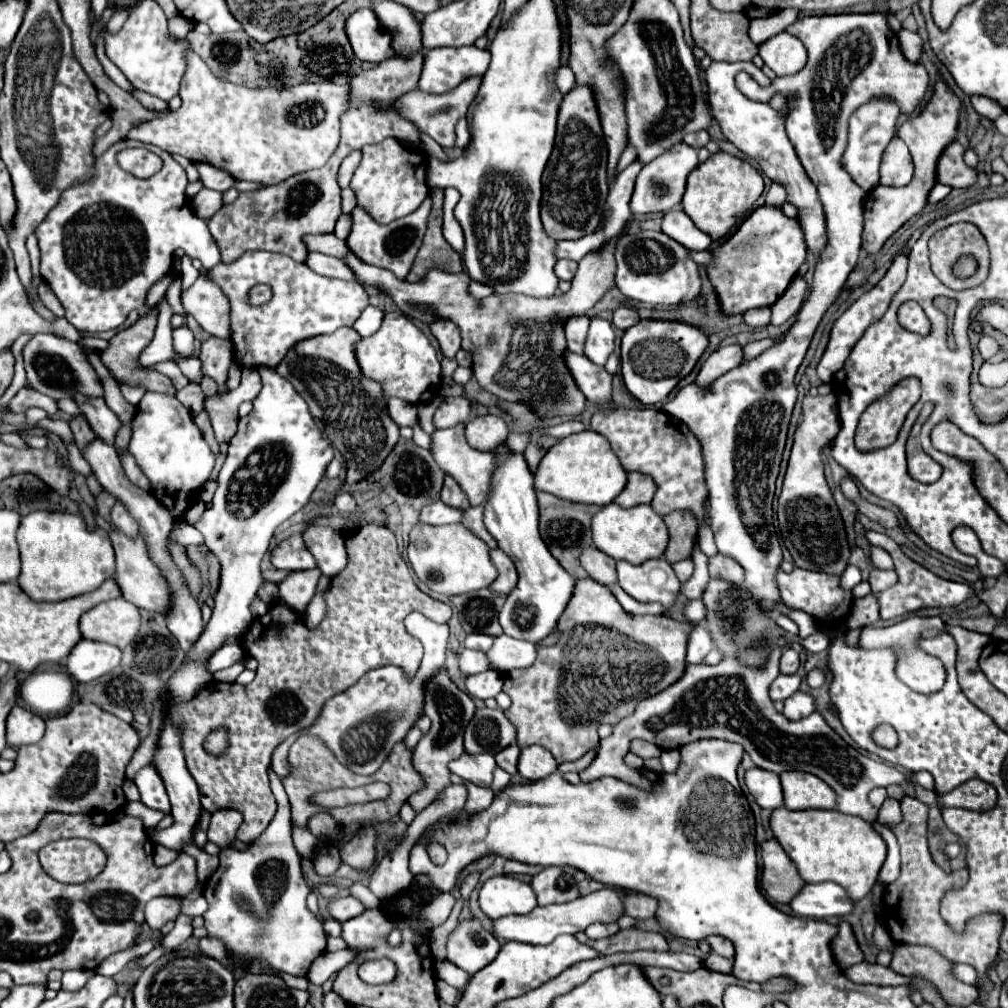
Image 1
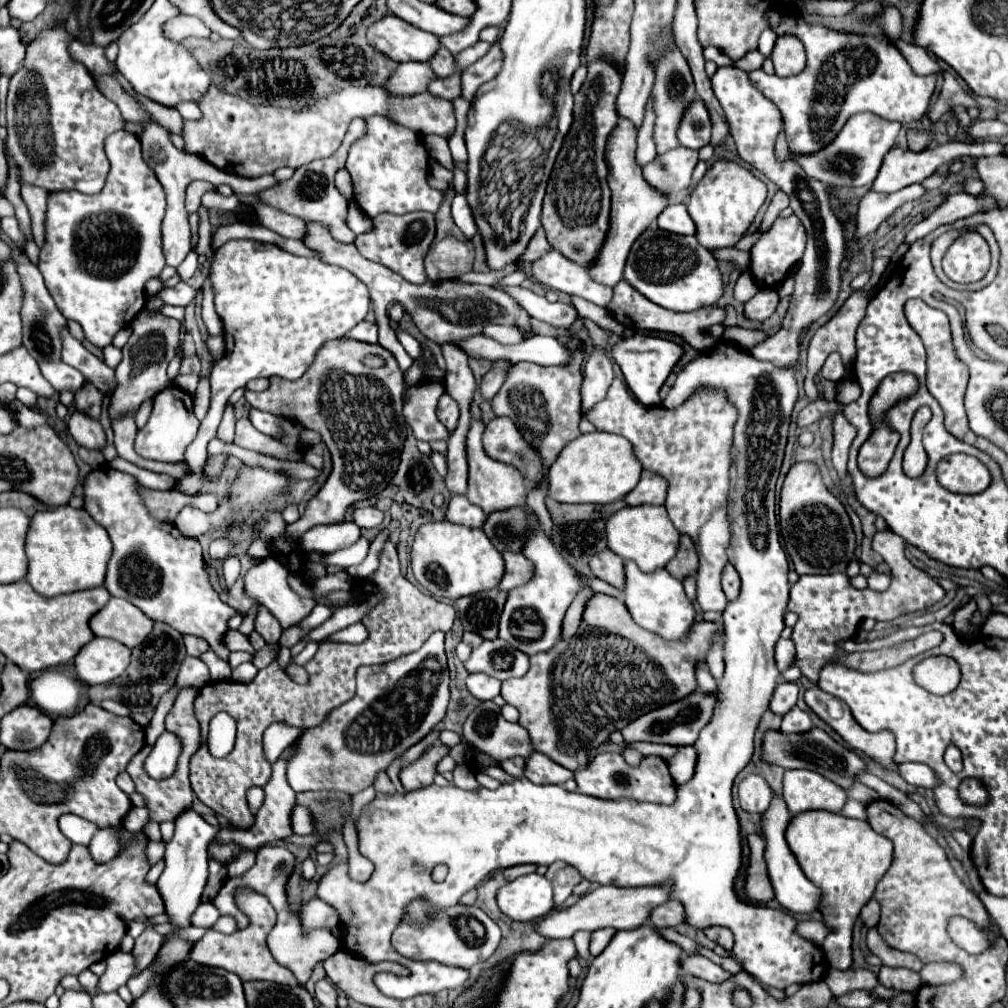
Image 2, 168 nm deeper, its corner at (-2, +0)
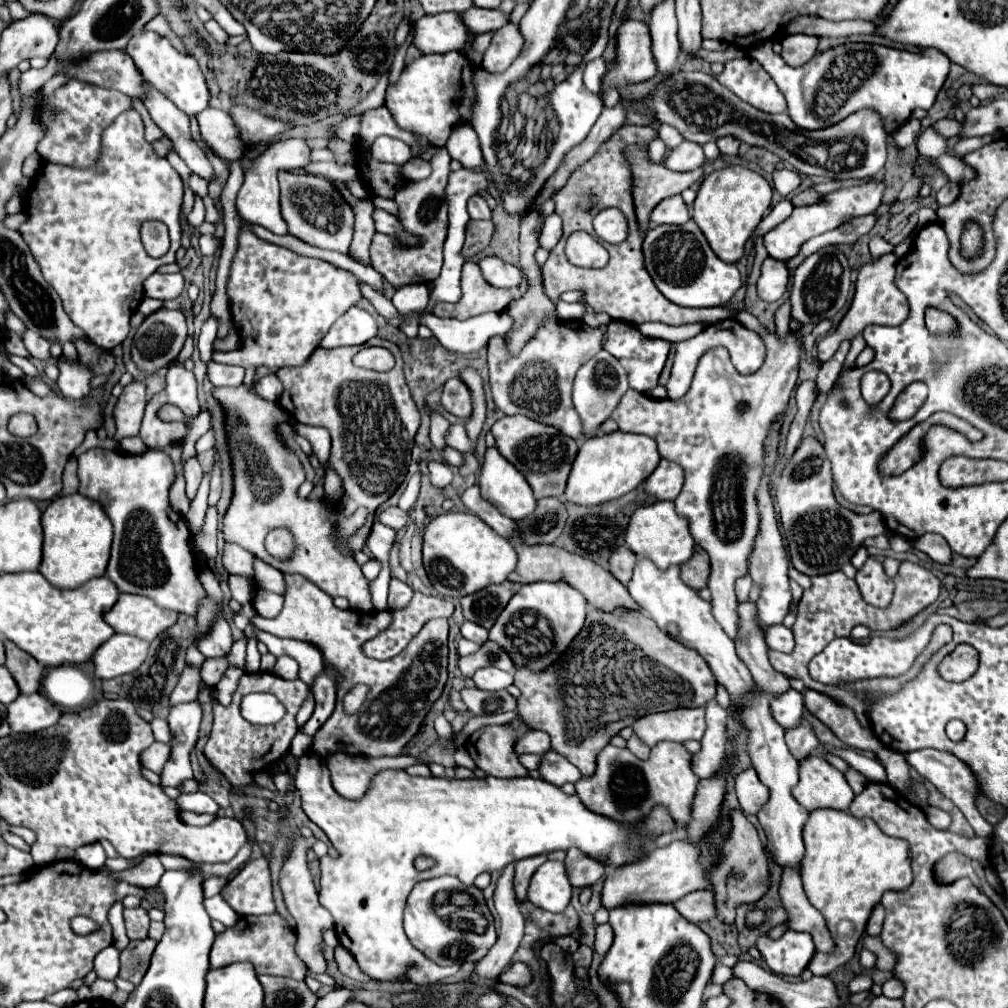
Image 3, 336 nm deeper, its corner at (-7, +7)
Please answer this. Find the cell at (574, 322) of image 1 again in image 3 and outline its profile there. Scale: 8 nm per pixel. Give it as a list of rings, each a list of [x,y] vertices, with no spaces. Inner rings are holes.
[[[486,256],[478,260],[478,266],[484,274],[484,278],[498,288],[510,288],[510,286],[520,286],[522,282],[522,272],[520,268],[500,260],[498,256]]]

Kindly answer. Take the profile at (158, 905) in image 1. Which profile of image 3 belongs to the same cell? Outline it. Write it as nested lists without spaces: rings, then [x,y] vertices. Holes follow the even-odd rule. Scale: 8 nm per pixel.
[[[144,938],[144,940],[130,940],[130,944],[122,950],[122,956],[120,956],[120,978],[132,982],[134,986],[138,986],[148,970],[148,964],[150,964],[150,956],[156,948],[156,942],[150,940],[150,938]]]

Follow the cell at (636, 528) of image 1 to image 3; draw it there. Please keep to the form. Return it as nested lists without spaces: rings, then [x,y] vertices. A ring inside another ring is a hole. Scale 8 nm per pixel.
[[[654,502],[652,506],[638,508],[626,530],[626,544],[636,556],[650,558],[662,570],[668,566],[680,566],[690,560],[690,554],[694,554],[694,538],[690,536],[688,520],[676,512],[672,502]]]

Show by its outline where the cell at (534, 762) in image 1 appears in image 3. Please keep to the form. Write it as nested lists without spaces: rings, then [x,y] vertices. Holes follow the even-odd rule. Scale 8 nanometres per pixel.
[[[554,750],[544,754],[542,764],[540,764],[540,774],[542,774],[542,778],[546,782],[550,782],[554,786],[562,786],[566,782],[574,784],[574,782],[578,782],[582,778],[580,770],[574,764],[570,764],[564,756],[554,752]]]

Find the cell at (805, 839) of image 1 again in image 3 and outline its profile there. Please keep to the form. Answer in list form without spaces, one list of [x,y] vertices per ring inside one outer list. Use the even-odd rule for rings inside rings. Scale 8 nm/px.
[[[814,810],[804,826],[806,852],[800,876],[810,904],[820,910],[834,940],[834,952],[816,952],[808,964],[812,974],[826,976],[844,966],[856,952],[866,922],[888,890],[906,890],[912,884],[910,848],[906,840],[886,836],[870,818],[854,818],[842,810]]]

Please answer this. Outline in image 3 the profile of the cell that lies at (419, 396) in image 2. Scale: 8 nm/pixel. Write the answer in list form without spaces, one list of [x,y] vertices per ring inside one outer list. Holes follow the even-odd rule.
[[[455,424],[450,426],[446,433],[446,443],[449,447],[461,453],[476,454],[477,443],[468,438],[463,425]]]

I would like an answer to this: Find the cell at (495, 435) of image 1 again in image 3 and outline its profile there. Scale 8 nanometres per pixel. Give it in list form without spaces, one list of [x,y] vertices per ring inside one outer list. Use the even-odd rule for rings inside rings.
[[[504,416],[492,426],[492,434],[496,438],[498,452],[514,466],[518,468],[528,484],[534,490],[536,498],[546,496],[562,496],[566,490],[566,480],[570,476],[570,468],[574,464],[574,456],[578,454],[580,442],[564,436],[556,428],[550,428],[546,424],[538,424],[536,420],[530,420],[526,416]]]

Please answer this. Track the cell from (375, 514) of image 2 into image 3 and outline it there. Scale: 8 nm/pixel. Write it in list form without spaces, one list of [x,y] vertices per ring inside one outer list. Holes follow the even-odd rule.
[[[396,506],[396,508],[388,508],[388,510],[380,512],[378,520],[380,520],[382,524],[386,524],[386,526],[394,528],[394,530],[402,530],[402,528],[406,526],[406,520],[408,520],[408,512],[400,510],[398,506]]]

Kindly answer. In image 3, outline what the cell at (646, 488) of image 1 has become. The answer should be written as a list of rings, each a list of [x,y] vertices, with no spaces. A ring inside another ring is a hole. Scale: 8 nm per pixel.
[[[660,460],[658,468],[644,482],[646,492],[656,496],[658,500],[676,500],[682,490],[682,484],[684,484],[682,466],[670,460]]]

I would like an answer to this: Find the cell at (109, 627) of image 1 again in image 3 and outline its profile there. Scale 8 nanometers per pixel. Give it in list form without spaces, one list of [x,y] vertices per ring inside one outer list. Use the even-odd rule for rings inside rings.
[[[120,594],[118,602],[110,612],[106,612],[104,620],[116,632],[132,634],[152,642],[158,634],[166,632],[166,628],[176,624],[178,612],[158,608],[148,596]]]

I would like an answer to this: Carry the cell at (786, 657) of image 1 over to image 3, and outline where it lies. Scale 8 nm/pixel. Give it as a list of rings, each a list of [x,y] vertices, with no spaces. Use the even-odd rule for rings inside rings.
[[[774,624],[770,628],[766,628],[766,644],[768,648],[772,650],[778,650],[778,652],[790,652],[794,648],[794,636],[792,636],[792,630],[786,628],[784,624]]]

